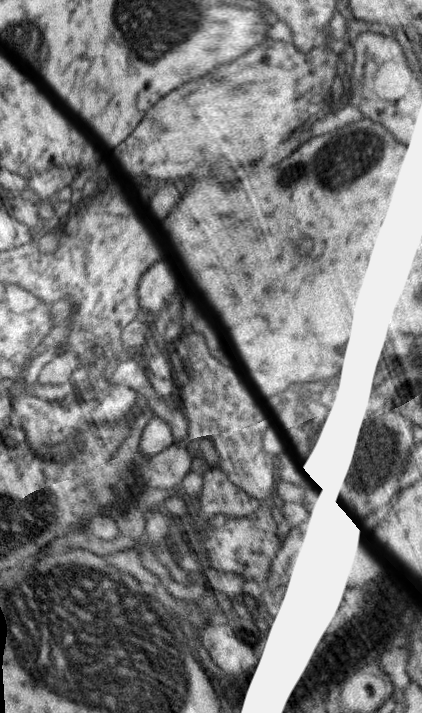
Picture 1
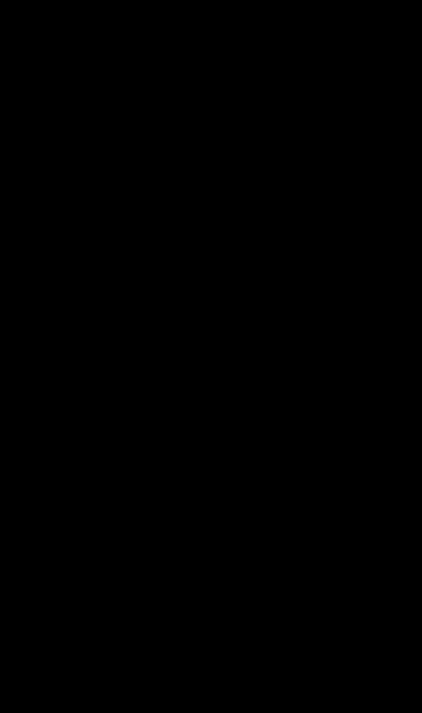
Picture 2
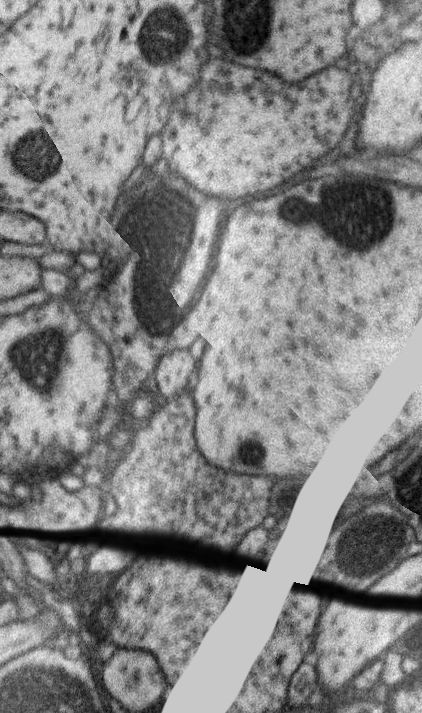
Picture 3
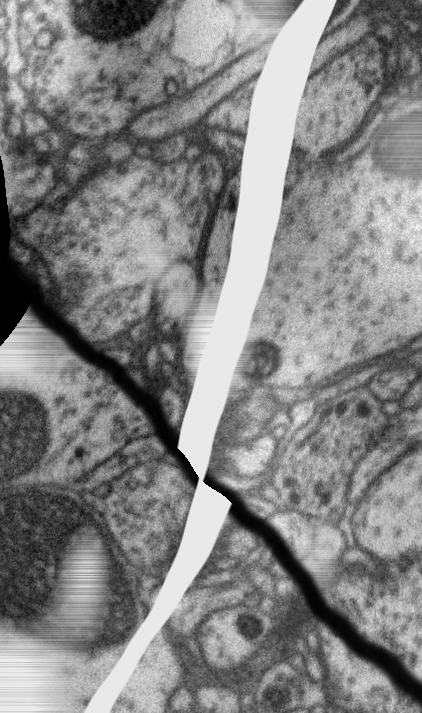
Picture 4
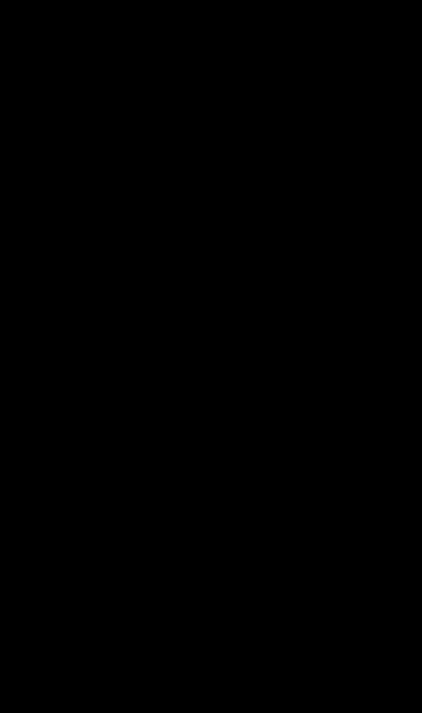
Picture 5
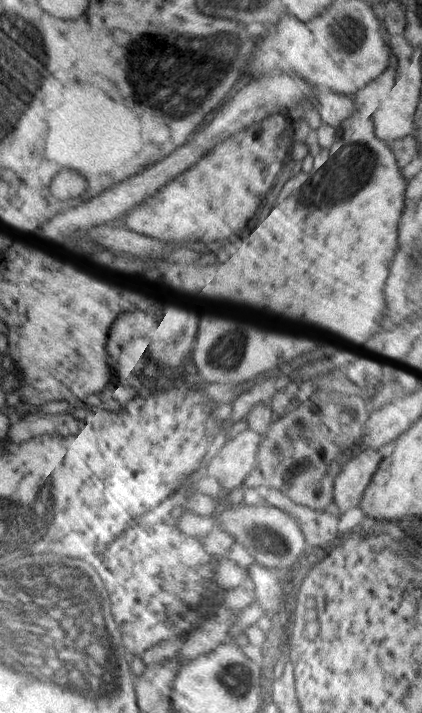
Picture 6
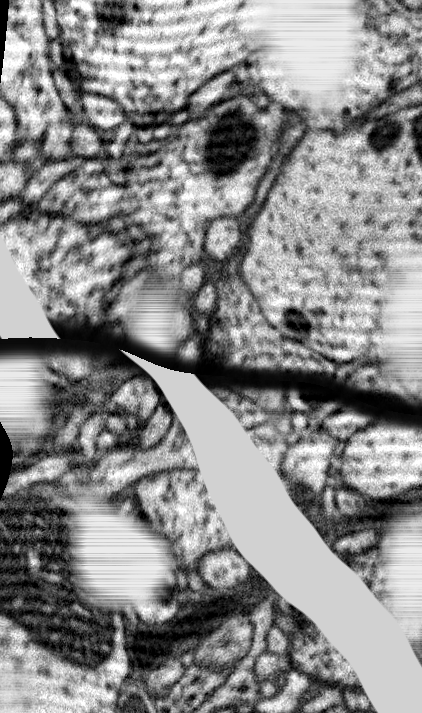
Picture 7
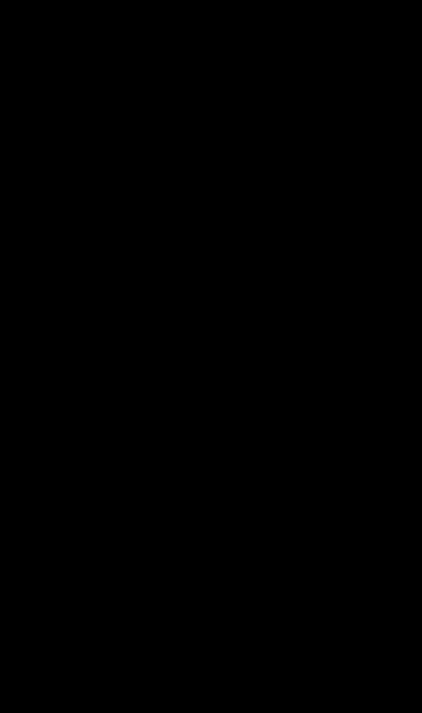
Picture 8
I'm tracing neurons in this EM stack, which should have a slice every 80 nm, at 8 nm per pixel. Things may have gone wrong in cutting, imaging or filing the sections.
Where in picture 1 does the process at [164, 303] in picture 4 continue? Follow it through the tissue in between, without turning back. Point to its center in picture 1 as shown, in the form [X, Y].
[155, 288]

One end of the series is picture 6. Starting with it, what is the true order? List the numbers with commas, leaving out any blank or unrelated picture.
6, 4, 1, 7, 3

